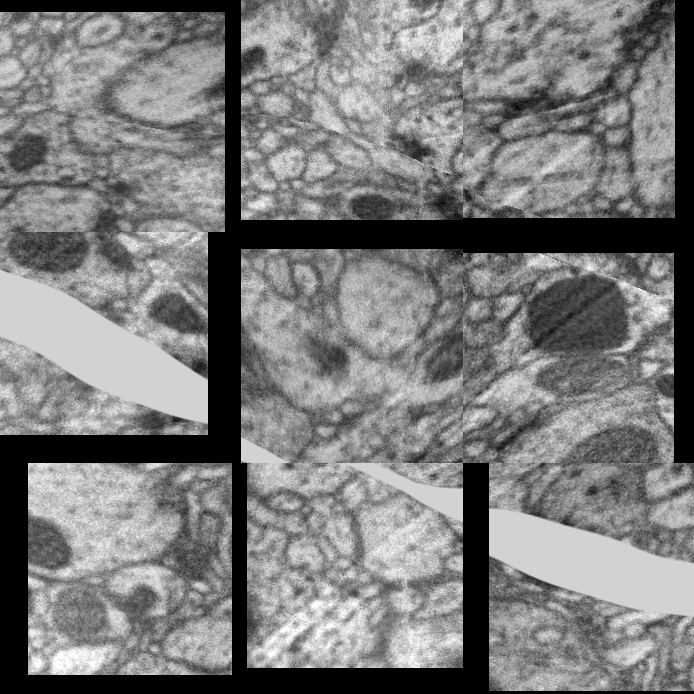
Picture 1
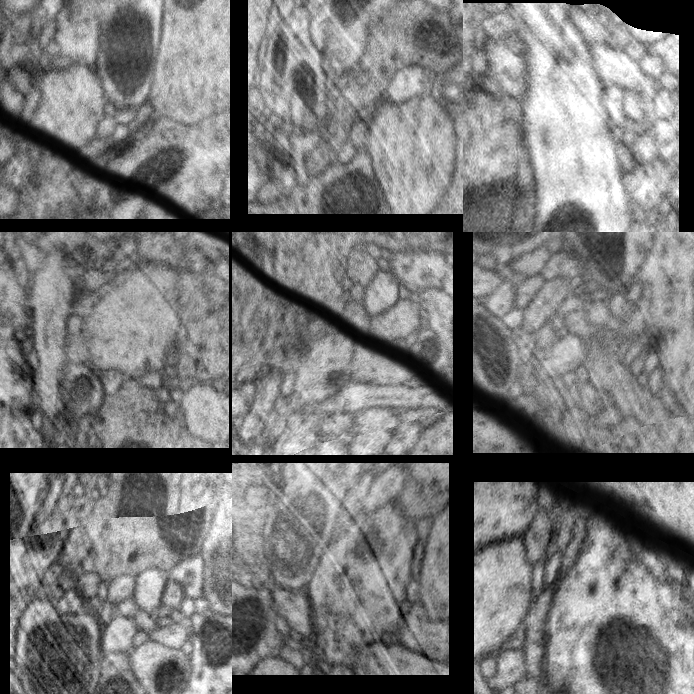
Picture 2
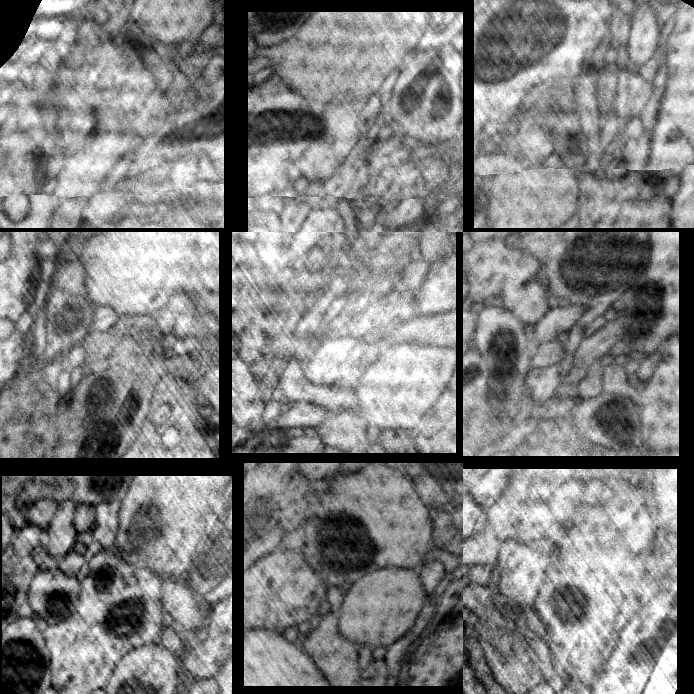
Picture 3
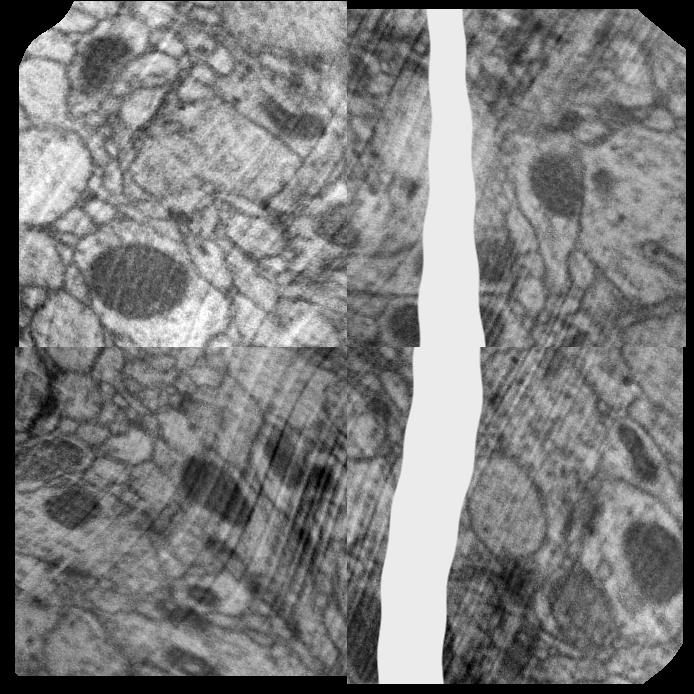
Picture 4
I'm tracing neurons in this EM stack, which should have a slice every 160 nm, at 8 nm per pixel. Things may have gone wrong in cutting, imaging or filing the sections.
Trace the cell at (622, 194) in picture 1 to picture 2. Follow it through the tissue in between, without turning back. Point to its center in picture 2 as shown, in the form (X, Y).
(434, 642)

